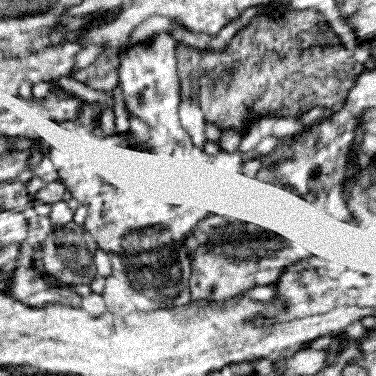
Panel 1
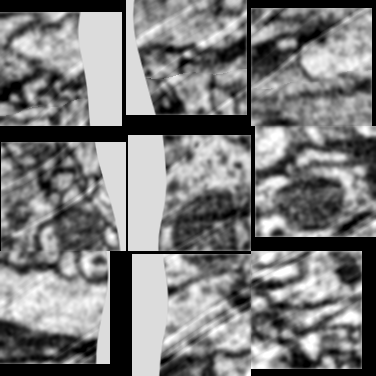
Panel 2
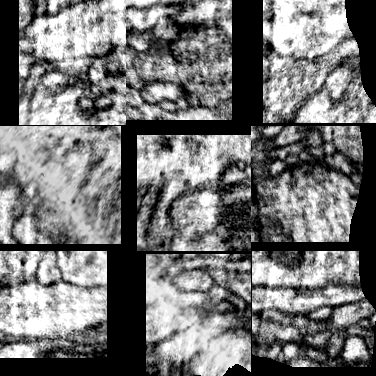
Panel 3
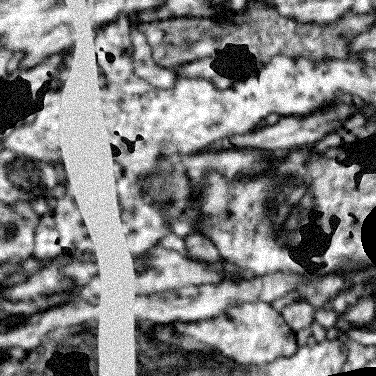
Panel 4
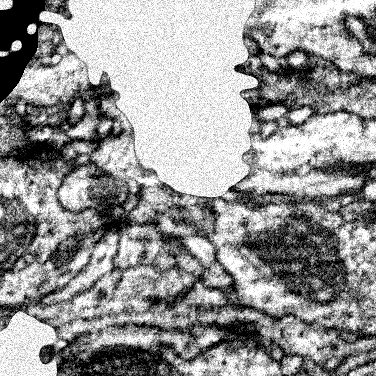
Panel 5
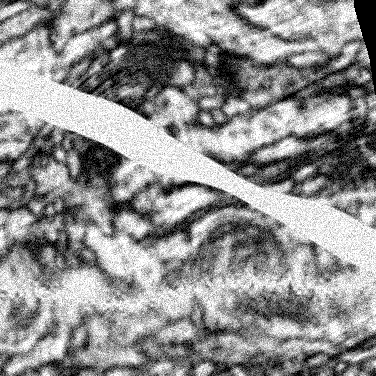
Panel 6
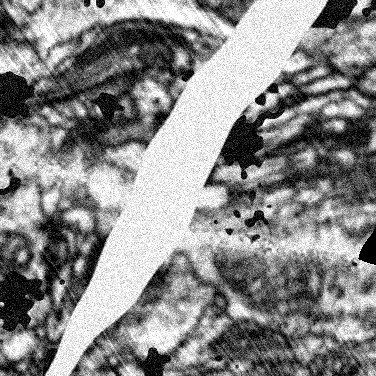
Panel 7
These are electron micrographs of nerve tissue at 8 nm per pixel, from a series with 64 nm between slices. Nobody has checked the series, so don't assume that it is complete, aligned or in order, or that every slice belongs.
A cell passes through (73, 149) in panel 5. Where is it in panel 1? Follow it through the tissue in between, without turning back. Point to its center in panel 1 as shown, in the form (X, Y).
(53, 193)

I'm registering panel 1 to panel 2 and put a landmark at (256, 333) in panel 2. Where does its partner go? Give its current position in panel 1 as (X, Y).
(227, 362)

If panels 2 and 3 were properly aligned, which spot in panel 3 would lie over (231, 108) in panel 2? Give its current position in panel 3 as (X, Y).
(138, 98)

